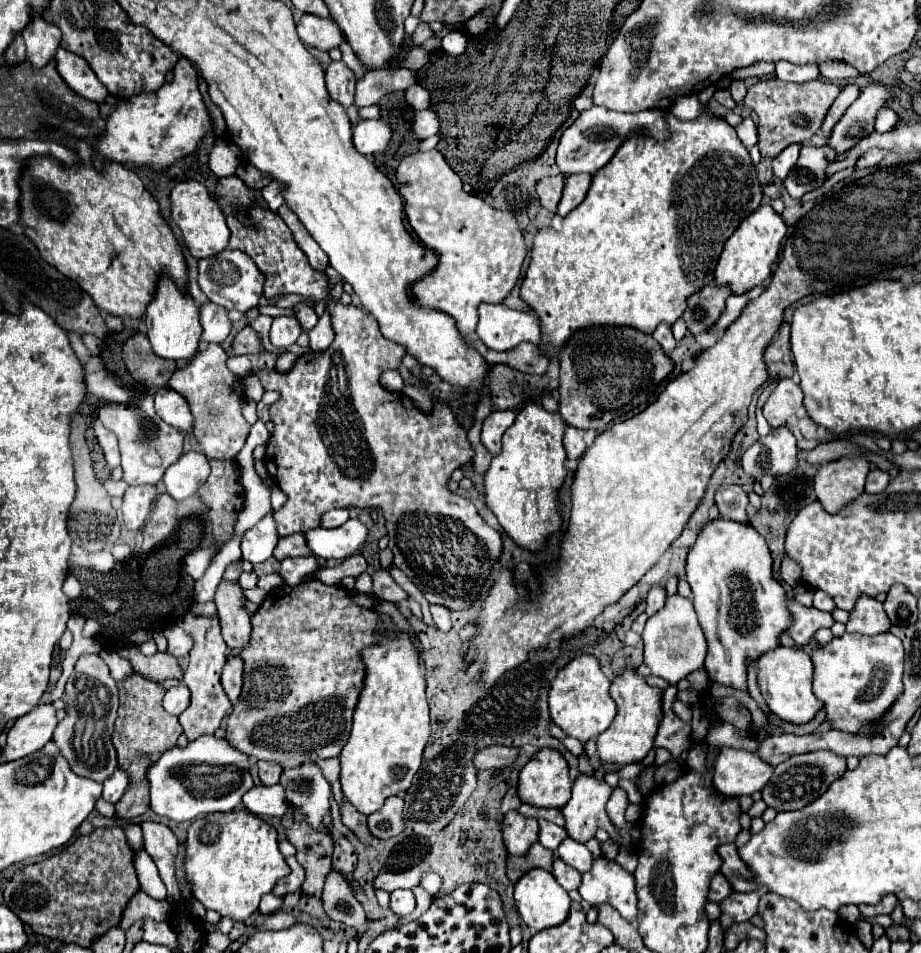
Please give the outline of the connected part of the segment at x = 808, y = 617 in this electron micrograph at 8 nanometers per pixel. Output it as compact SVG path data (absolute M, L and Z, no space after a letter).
M791 600L789 610L793 614L793 626L787 630L787 634L799 644L805 646L809 638L819 630L819 628L831 628L833 618L827 612L821 612L817 608L805 608L799 602Z

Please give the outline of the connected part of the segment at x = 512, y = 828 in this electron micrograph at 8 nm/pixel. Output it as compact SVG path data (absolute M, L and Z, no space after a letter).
M511 810L503 816L501 822L503 830L503 844L509 854L525 856L525 852L531 848L531 844L539 838L539 826L535 818L521 818L517 810Z

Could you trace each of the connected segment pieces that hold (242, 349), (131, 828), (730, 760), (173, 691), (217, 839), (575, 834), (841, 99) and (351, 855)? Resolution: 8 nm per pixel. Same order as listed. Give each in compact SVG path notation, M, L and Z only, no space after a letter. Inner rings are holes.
M245 326L235 338L233 338L233 344L231 348L227 350L229 356L241 356L241 354L265 354L265 350L261 348L261 342L259 342L259 336L257 332L251 328L251 326Z
M129 824L125 828L125 838L127 838L133 852L139 852L143 848L143 832L141 832L139 824Z
M723 748L717 754L717 768L713 774L713 786L727 796L745 796L745 794L755 794L763 790L763 786L769 782L773 774L773 766L763 762L755 752L747 750L733 750L733 748Z
M185 684L173 686L173 688L169 688L169 690L165 692L163 708L165 708L169 714L179 716L187 706L189 706L189 688L187 688Z
M245 808L233 812L213 812L197 818L189 826L185 844L185 872L193 884L193 898L199 900L207 910L215 910L221 916L233 916L235 920L249 918L259 908L261 896L269 894L277 880L291 872L277 846L277 830Z
M579 776L573 784L573 796L561 810L565 816L567 836L585 844L595 836L599 828L605 828L613 842L621 846L621 834L611 824L605 804L611 796L613 788L607 782L599 782L593 776Z
M847 84L847 86L841 90L841 94L837 96L837 100L833 102L833 106L829 108L829 112L827 112L825 120L823 120L821 132L823 132L823 136L825 136L825 138L829 138L829 136L831 136L833 126L841 120L841 116L843 116L843 114L845 114L845 110L847 110L855 100L857 100L857 96L859 96L859 88L857 88L855 84Z
M337 838L335 840L335 850L333 850L333 868L341 874L349 874L353 872L357 866L357 852L351 846L351 842L347 838Z

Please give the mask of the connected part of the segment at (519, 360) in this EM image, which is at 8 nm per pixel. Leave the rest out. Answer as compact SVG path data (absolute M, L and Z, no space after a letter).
M479 338L473 340L471 346L477 348L489 364L507 364L511 368L525 372L525 374L545 374L545 370L549 366L549 358L539 356L537 346L531 342L521 342L507 352L495 352L495 350L487 348Z

